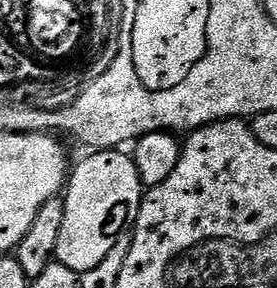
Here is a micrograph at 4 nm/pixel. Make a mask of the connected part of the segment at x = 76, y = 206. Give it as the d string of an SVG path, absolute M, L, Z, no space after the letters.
M93 150L88 153L90 156L85 156L78 164L72 165L63 192L63 230L59 230L56 263L76 272L95 270L95 266L99 266L99 262L111 254L117 239L126 235L127 229L136 221L143 199L143 185L132 155L125 153L124 156L123 153L121 150Z

